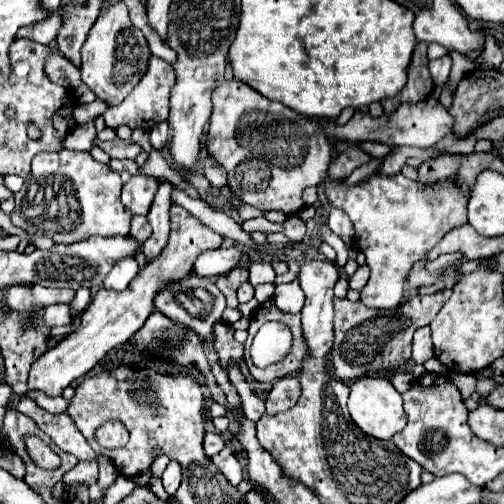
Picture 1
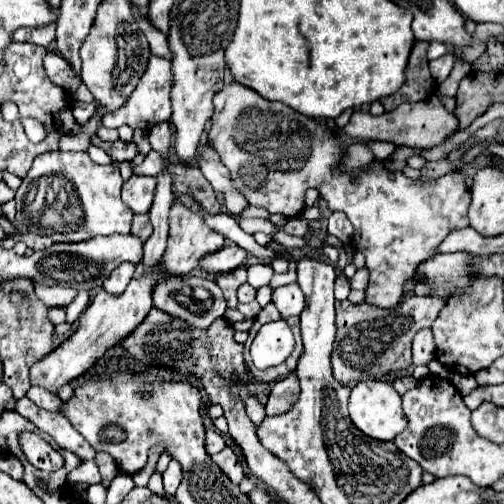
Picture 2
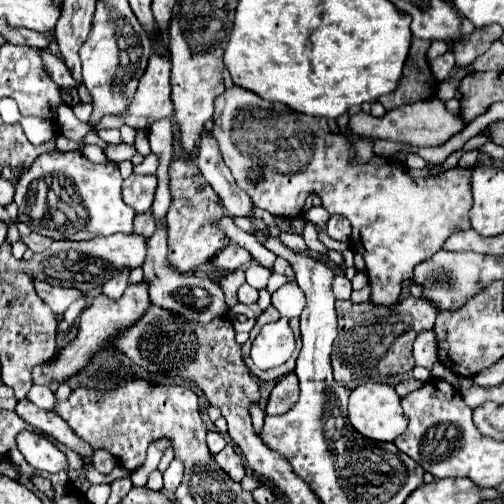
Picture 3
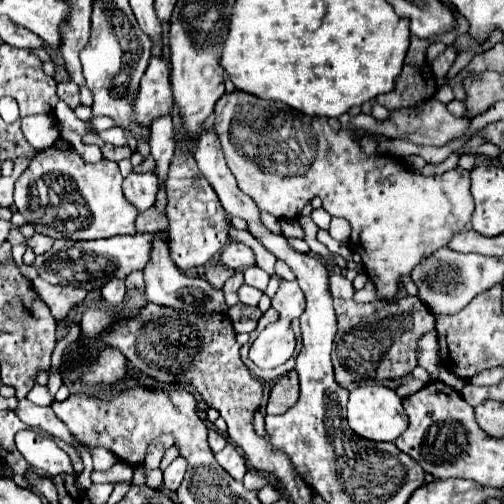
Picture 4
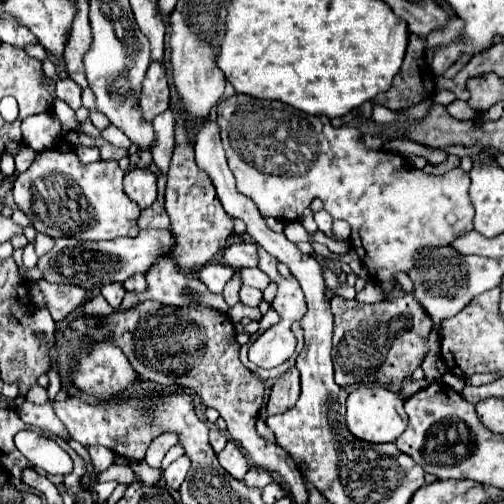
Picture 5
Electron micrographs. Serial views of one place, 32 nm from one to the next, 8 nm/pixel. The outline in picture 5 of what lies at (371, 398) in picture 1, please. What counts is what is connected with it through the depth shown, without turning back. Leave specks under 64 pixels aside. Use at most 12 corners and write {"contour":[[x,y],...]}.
{"contour":[[368,384],[346,402],[348,430],[394,442],[408,424],[396,392]]}

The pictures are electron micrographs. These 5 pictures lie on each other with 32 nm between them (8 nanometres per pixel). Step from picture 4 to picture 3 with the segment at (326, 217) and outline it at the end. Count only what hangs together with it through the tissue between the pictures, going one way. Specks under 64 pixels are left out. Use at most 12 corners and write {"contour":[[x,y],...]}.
{"contour":[[312,206],[304,212],[308,222],[324,226],[328,214],[322,206]]}

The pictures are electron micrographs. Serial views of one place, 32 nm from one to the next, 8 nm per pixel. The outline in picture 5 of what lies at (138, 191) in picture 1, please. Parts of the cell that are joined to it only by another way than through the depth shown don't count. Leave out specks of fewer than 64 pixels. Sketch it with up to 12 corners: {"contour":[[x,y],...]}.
{"contour":[[132,170],[124,176],[126,196],[140,210],[156,202],[156,174]]}

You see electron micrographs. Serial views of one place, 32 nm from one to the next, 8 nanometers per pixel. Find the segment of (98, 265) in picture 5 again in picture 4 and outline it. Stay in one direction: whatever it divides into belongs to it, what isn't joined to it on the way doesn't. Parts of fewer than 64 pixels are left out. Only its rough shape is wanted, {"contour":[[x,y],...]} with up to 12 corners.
{"contour":[[154,234],[56,240],[32,268],[96,290],[148,262]]}

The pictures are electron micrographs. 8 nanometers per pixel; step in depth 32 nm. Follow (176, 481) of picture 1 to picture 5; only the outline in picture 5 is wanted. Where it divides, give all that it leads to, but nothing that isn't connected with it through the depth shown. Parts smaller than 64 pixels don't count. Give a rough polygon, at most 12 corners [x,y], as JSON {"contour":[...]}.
{"contour":[[188,456],[164,470],[168,490],[178,490],[188,472]]}

